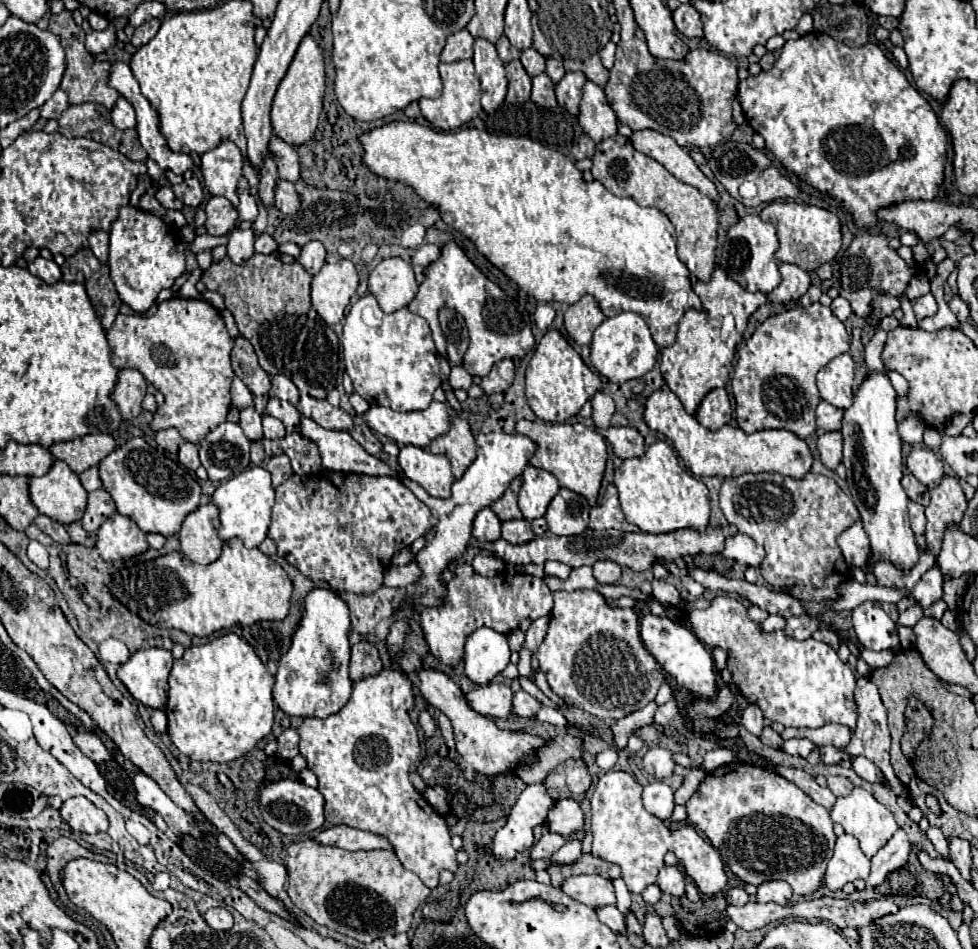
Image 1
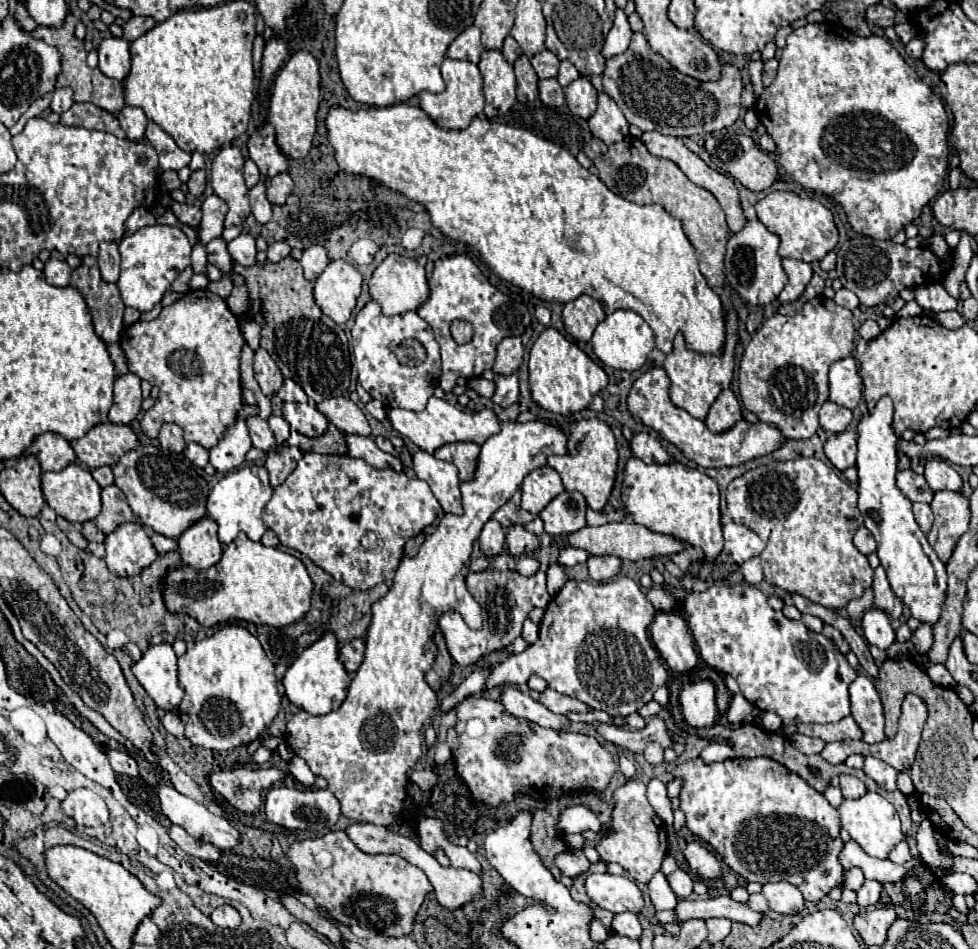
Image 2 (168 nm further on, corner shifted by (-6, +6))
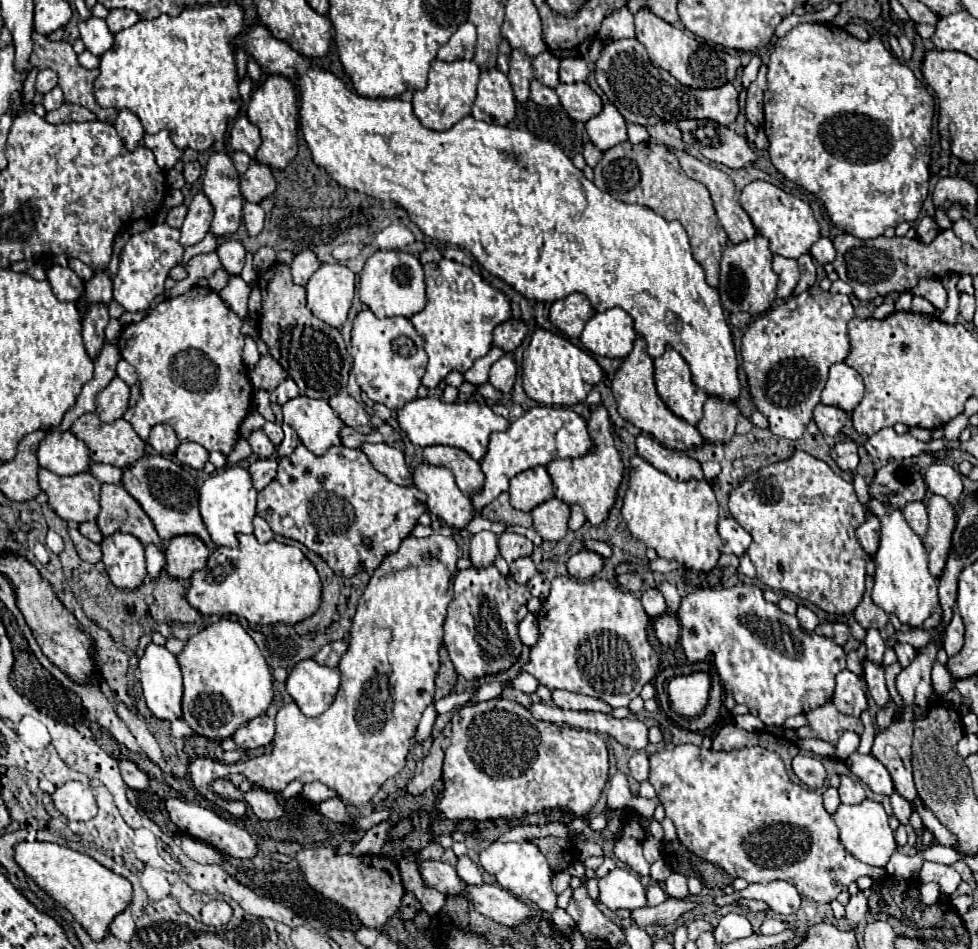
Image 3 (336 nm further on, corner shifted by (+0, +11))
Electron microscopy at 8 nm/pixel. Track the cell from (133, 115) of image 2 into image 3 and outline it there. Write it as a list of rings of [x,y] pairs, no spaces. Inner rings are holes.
[[[120,110],[118,112],[118,118],[114,122],[118,134],[126,140],[126,146],[128,148],[136,148],[140,142],[142,142],[142,136],[144,136],[144,128],[140,124],[140,118],[130,112],[130,110]]]

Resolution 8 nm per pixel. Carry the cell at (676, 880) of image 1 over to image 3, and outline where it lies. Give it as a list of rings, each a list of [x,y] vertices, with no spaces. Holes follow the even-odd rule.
[[[672,872],[666,882],[664,882],[664,892],[668,896],[678,896],[678,898],[686,898],[688,896],[688,886],[686,886],[686,876]]]

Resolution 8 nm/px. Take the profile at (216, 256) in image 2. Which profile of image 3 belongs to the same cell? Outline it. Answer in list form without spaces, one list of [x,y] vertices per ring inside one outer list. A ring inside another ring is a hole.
[[[230,276],[226,288],[220,290],[220,298],[242,320],[248,318],[248,296],[250,296],[250,286],[240,276]]]

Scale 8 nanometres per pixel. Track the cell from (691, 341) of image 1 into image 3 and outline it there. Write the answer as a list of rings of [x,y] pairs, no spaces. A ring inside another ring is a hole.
[[[666,346],[666,352],[654,360],[654,378],[664,404],[686,422],[698,424],[708,394],[692,382],[686,360],[674,348]]]

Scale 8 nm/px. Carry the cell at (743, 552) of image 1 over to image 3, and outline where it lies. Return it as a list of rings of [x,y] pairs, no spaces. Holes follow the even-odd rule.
[[[732,516],[718,522],[718,532],[724,540],[724,546],[722,546],[724,554],[742,556],[748,550],[748,546],[752,544],[752,536]]]

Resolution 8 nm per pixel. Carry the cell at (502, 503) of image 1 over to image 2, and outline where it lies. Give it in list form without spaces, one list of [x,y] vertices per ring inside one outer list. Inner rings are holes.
[[[516,491],[510,501],[506,505],[502,505],[494,515],[492,515],[494,521],[498,521],[500,525],[506,525],[506,529],[510,525],[524,525],[524,523],[530,523],[536,519],[536,515],[528,513],[528,511],[522,511],[520,509],[520,491]]]

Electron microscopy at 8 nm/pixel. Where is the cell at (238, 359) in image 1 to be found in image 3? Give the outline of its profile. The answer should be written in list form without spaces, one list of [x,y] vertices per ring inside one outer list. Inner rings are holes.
[[[264,354],[260,356],[260,362],[256,364],[256,368],[248,374],[254,390],[266,390],[266,392],[274,392],[276,386],[282,382],[284,378],[284,370],[282,366],[270,356]]]

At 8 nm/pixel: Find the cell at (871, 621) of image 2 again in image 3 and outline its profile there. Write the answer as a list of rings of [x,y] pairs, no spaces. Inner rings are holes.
[[[868,628],[868,630],[866,630],[864,644],[866,644],[866,648],[868,648],[866,656],[868,656],[872,662],[882,664],[882,654],[884,654],[886,646],[884,646],[884,640],[882,640],[882,636],[880,636],[880,632],[878,632],[876,628]]]

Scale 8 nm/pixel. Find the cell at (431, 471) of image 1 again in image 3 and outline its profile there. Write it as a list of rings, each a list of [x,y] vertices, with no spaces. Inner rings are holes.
[[[422,462],[416,466],[412,476],[414,486],[428,496],[426,504],[430,514],[436,514],[452,528],[466,528],[476,512],[470,504],[470,498],[456,486],[454,476],[448,468]]]

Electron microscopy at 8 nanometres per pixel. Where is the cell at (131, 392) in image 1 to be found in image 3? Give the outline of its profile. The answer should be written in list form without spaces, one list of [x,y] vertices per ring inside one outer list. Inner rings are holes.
[[[114,376],[112,382],[96,396],[96,412],[102,422],[114,422],[124,416],[128,410],[128,398],[130,398],[130,386]]]

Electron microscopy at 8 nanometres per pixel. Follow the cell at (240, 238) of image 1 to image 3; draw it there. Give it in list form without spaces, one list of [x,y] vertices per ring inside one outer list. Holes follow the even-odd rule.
[[[226,238],[218,246],[216,254],[220,256],[220,262],[222,262],[226,272],[230,272],[230,274],[240,274],[242,272],[244,258],[246,258],[246,248],[242,246],[242,242],[238,242],[236,238]]]

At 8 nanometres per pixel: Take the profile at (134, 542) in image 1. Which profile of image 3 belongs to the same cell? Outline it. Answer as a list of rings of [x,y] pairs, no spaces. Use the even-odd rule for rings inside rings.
[[[116,532],[102,540],[102,562],[114,586],[118,588],[138,588],[146,578],[146,558],[144,544],[124,532]]]

